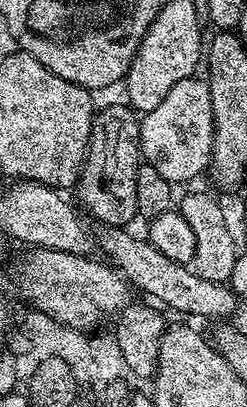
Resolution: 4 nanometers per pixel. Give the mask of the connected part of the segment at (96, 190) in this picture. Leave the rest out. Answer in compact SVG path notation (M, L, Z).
M112 102L101 110L99 107L93 113L92 139L78 179L79 205L84 205L108 228L124 228L127 222L138 218L138 168L142 164L140 118L131 106L120 102Z

